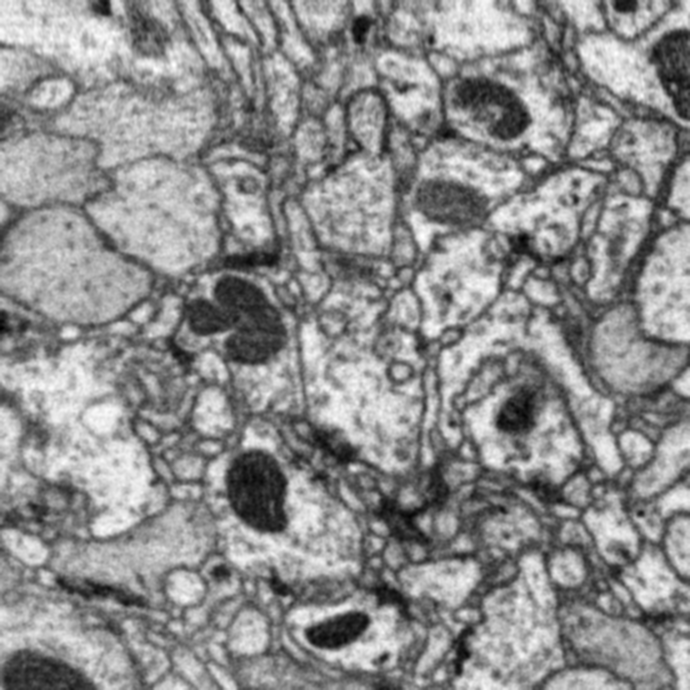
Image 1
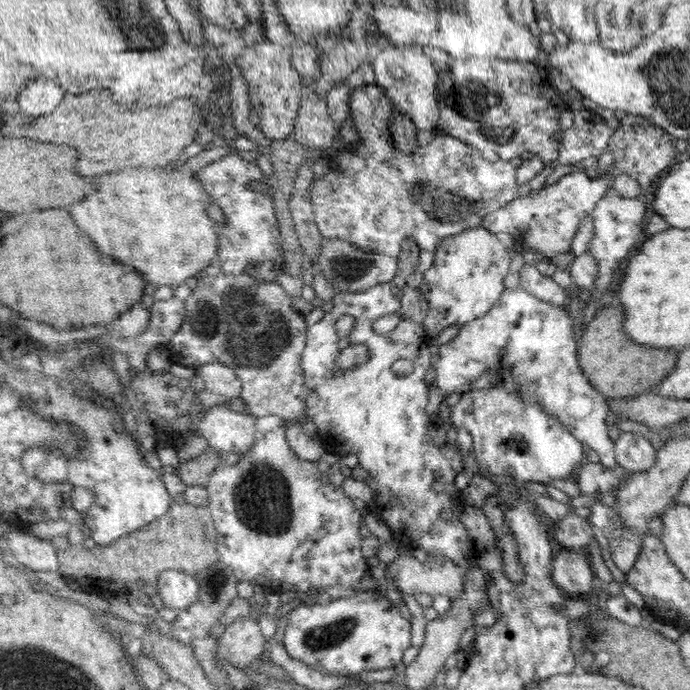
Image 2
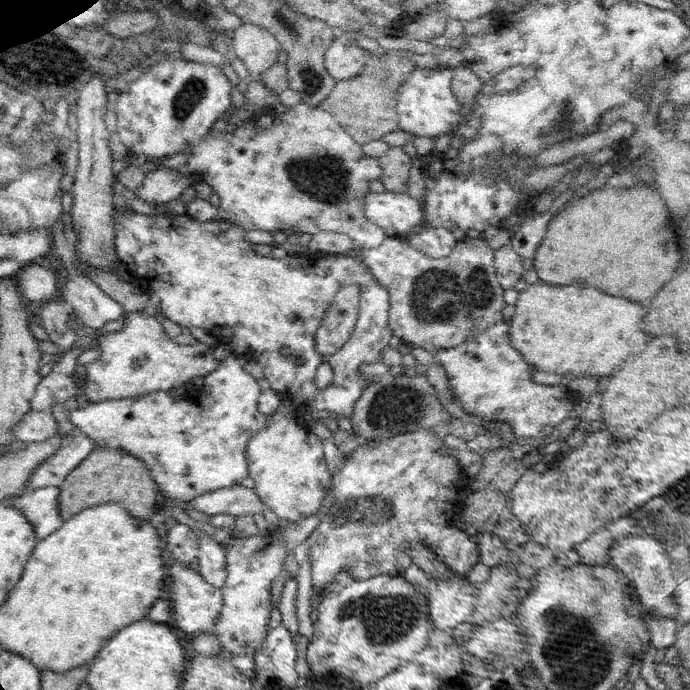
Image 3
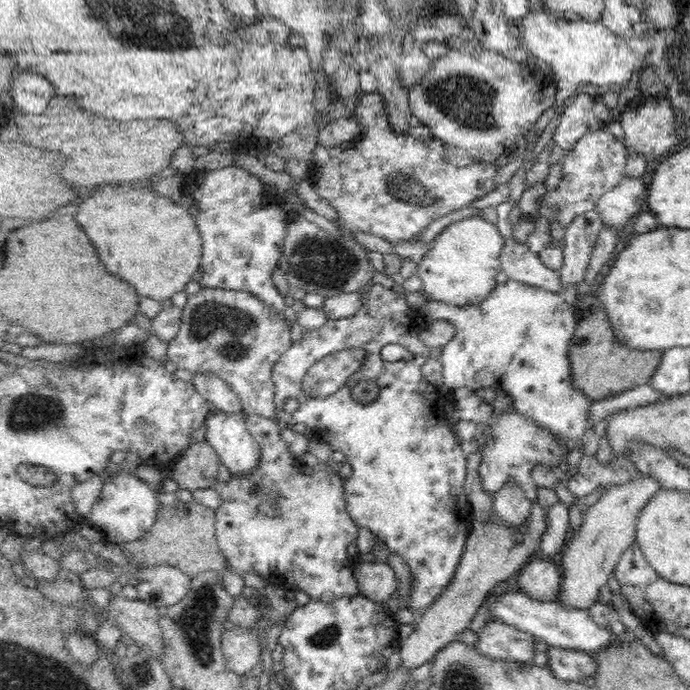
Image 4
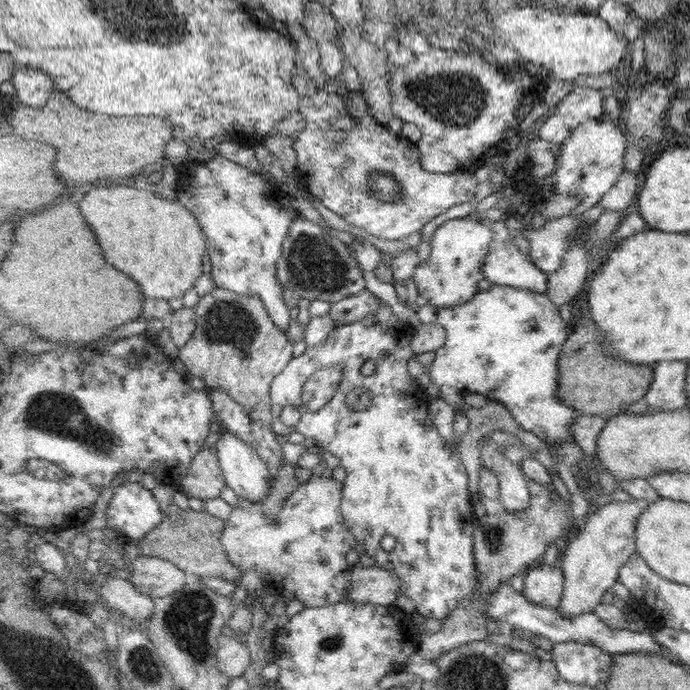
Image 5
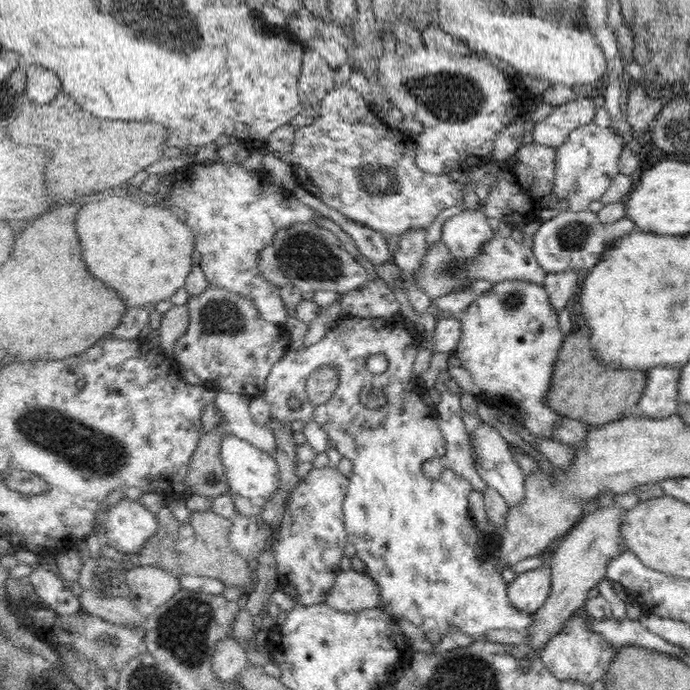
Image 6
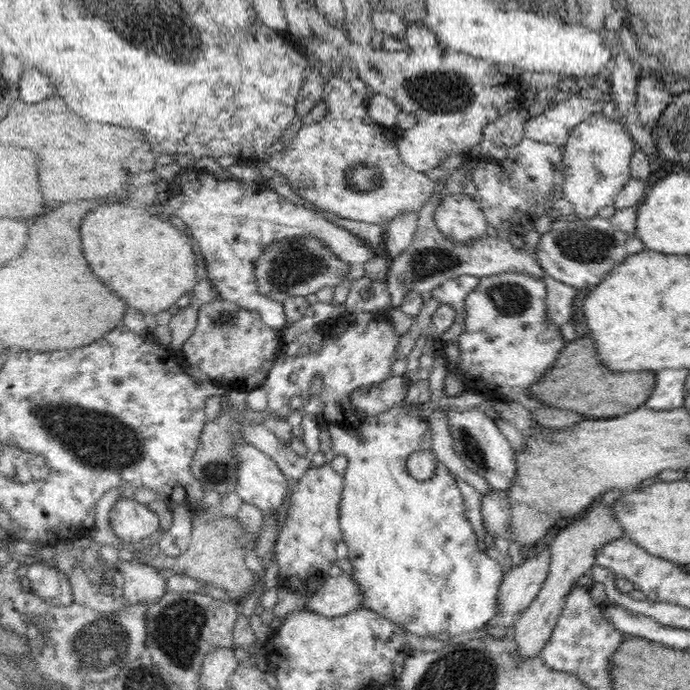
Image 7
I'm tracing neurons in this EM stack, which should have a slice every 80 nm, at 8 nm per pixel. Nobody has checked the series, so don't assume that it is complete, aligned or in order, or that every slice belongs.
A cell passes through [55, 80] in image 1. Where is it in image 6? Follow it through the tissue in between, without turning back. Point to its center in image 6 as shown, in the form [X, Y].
[44, 86]

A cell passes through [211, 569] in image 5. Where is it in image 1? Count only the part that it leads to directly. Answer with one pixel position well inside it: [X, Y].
[136, 565]

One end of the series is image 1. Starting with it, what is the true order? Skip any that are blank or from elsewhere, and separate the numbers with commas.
1, 2, 3, 4, 5, 6, 7

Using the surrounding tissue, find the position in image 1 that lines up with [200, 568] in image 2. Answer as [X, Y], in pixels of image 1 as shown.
[201, 566]

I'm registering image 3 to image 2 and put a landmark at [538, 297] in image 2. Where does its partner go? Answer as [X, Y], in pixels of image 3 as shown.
[212, 488]

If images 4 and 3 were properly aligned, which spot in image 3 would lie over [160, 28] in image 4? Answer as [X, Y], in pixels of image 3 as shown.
[689, 497]

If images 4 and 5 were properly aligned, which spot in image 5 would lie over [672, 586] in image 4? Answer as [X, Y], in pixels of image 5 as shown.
[677, 587]

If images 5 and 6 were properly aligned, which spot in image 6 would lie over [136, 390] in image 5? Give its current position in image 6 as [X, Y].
[125, 394]

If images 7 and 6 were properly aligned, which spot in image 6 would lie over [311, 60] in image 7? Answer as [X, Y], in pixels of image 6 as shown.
[314, 56]

